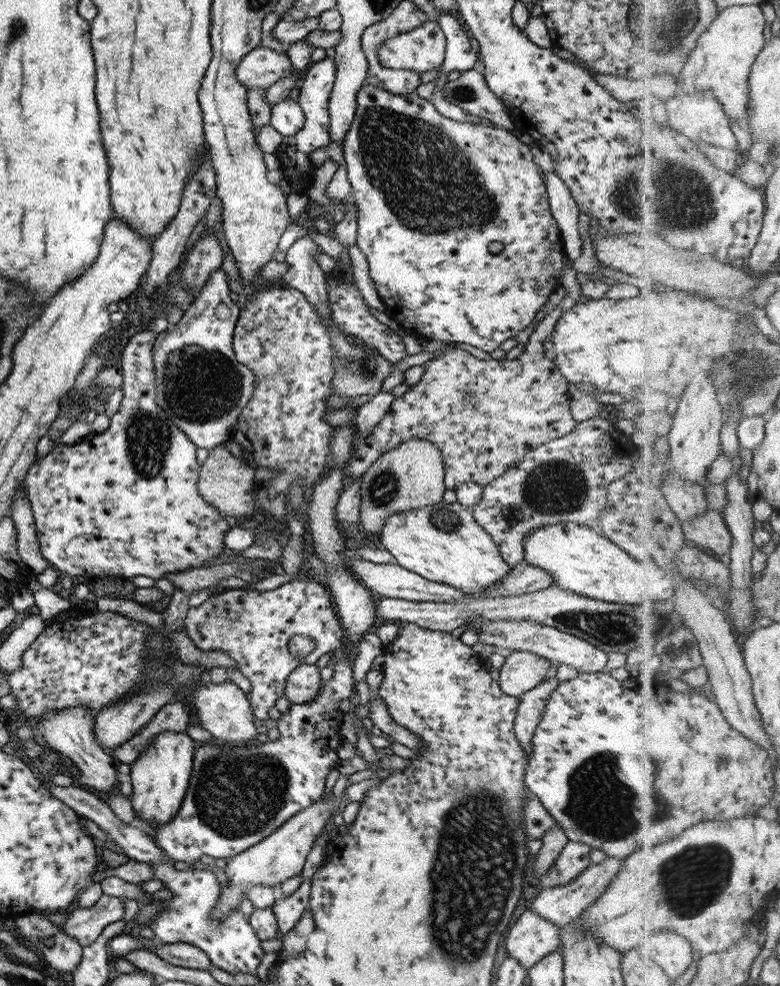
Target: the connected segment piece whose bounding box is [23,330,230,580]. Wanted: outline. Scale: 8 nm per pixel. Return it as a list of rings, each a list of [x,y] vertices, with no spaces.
[[[144,330],[128,338],[119,356],[119,362],[121,362],[122,367],[122,384],[120,387],[122,397],[117,412],[111,416],[107,430],[104,430],[103,434],[99,433],[99,436],[93,436],[93,438],[89,440],[91,450],[79,454],[77,464],[75,464],[75,470],[71,470],[71,460],[73,460],[73,456],[71,456],[71,446],[65,446],[65,444],[55,442],[49,454],[36,456],[33,464],[31,464],[24,475],[23,487],[34,520],[37,542],[39,543],[39,552],[51,568],[58,569],[59,572],[67,573],[69,579],[82,576],[91,580],[101,575],[126,576],[127,579],[132,576],[146,576],[147,578],[158,579],[162,578],[165,573],[175,573],[176,571],[184,571],[186,568],[191,569],[198,567],[201,562],[207,562],[207,560],[211,560],[211,558],[215,558],[226,552],[223,544],[223,535],[225,535],[225,532],[229,531],[230,526],[197,492],[196,482],[198,479],[198,468],[200,466],[198,466],[195,461],[196,446],[183,434],[183,431],[177,427],[177,423],[171,420],[163,409],[158,407],[154,400],[155,379],[152,362],[152,343],[155,337],[156,333]]]

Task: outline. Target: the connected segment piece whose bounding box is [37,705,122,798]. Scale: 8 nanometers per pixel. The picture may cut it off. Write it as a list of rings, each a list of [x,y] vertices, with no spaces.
[[[77,705],[58,711],[45,711],[37,721],[43,730],[43,740],[49,746],[49,750],[62,758],[69,758],[79,768],[80,782],[83,785],[92,787],[97,795],[103,798],[119,793],[117,786],[122,778],[117,772],[117,763],[95,742],[94,712],[89,707]]]

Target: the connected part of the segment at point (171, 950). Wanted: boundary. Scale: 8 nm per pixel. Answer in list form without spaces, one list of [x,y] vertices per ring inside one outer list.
[[[139,937],[144,948],[156,954],[161,960],[173,966],[189,969],[207,970],[211,966],[208,956],[196,946],[189,943],[166,943],[157,938]]]

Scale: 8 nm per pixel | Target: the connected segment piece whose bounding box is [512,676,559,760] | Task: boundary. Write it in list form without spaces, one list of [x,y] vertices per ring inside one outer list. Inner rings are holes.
[[[549,677],[540,681],[531,690],[518,696],[518,707],[513,721],[513,733],[519,746],[525,751],[525,760],[531,756],[531,736],[537,723],[541,720],[547,699],[559,681]]]

